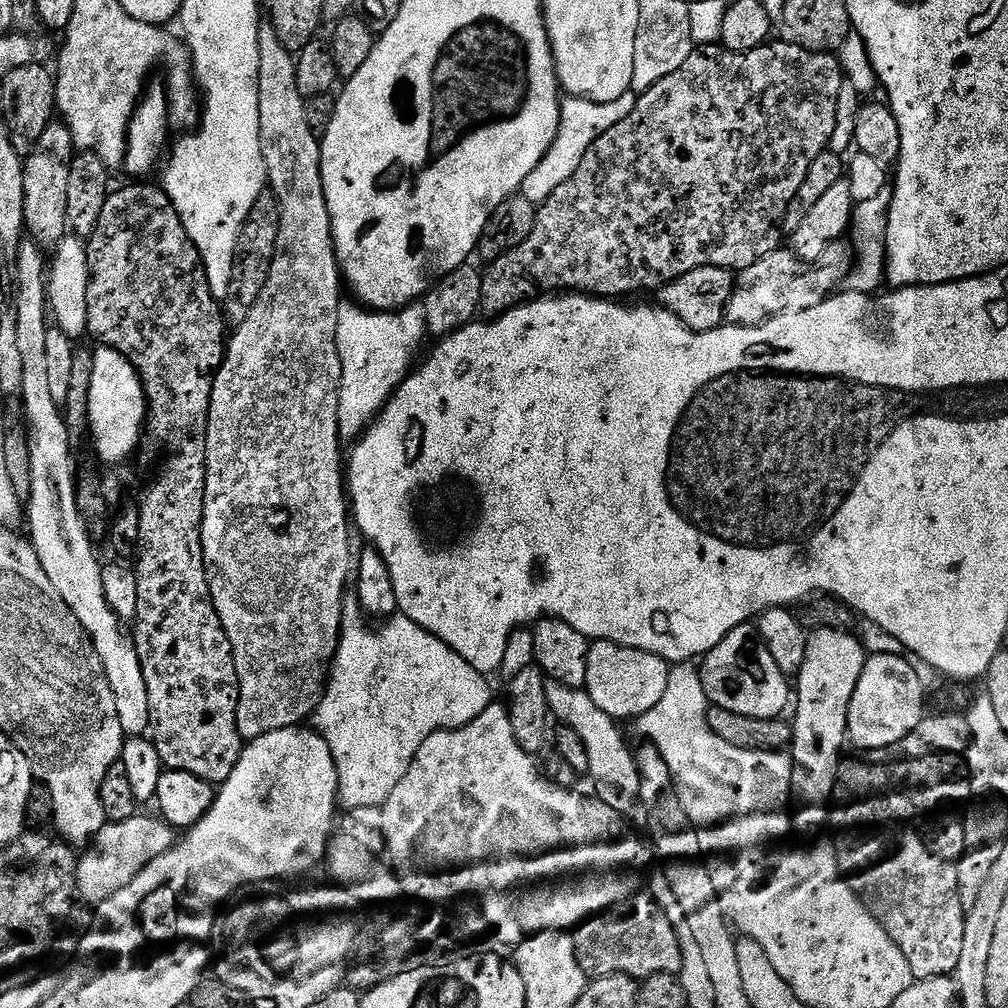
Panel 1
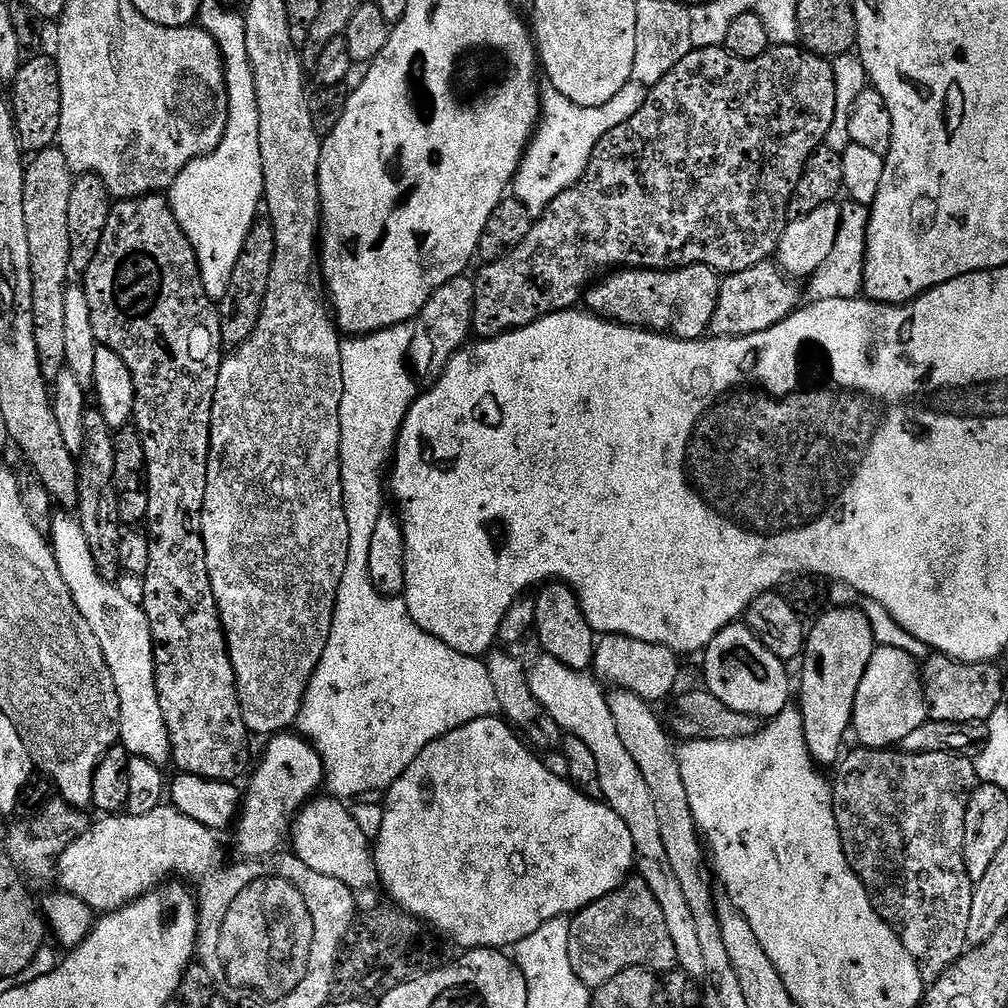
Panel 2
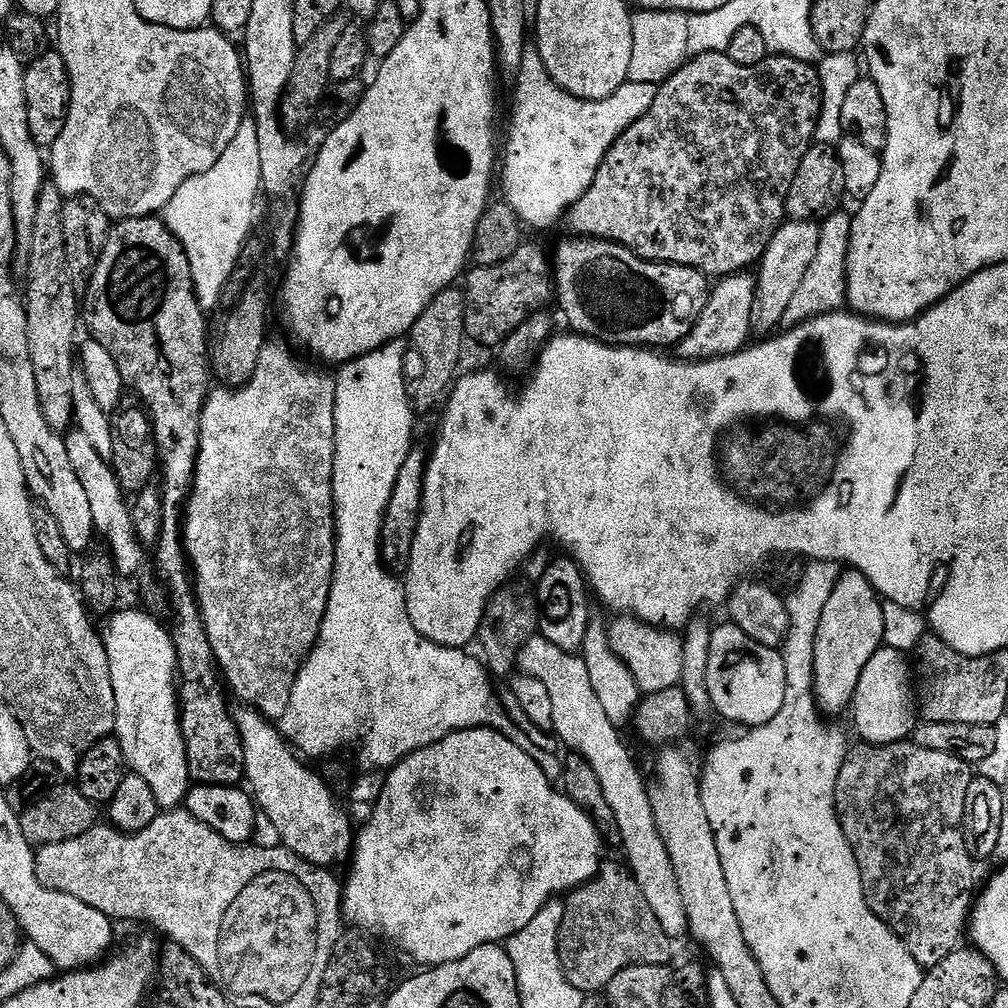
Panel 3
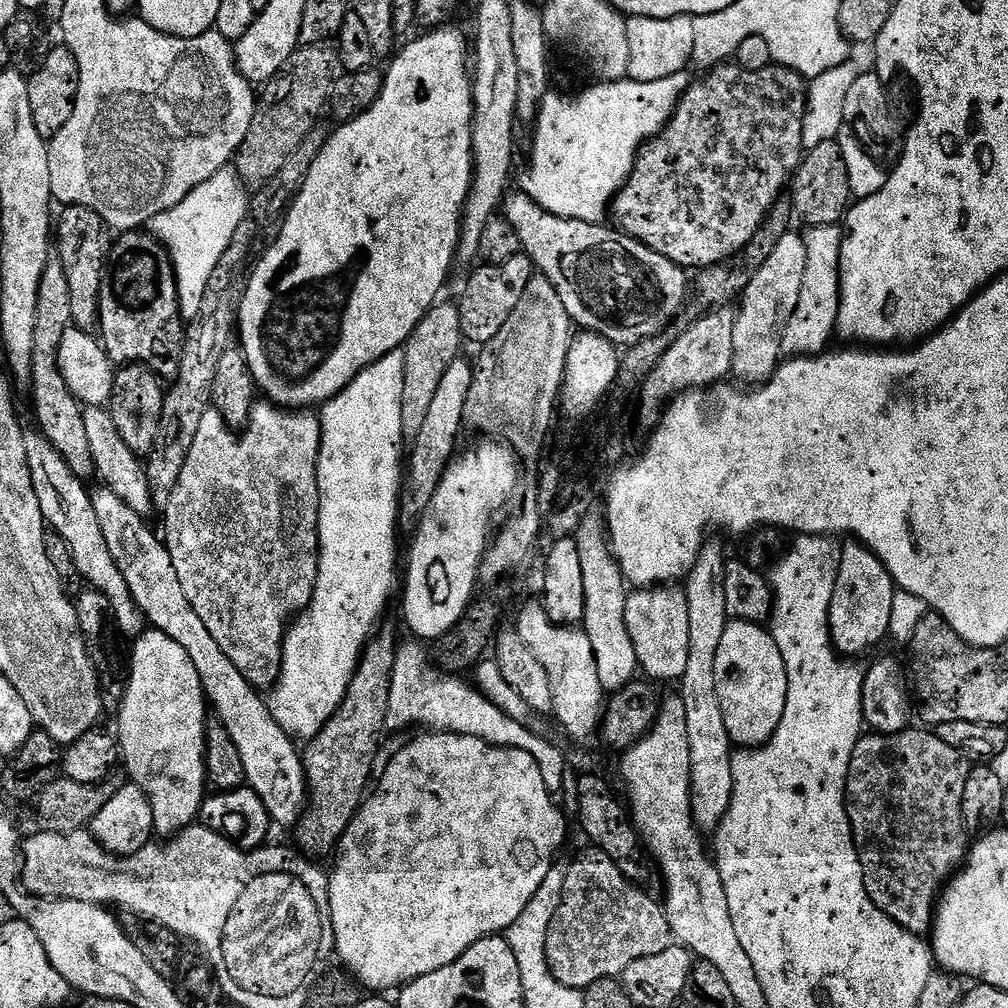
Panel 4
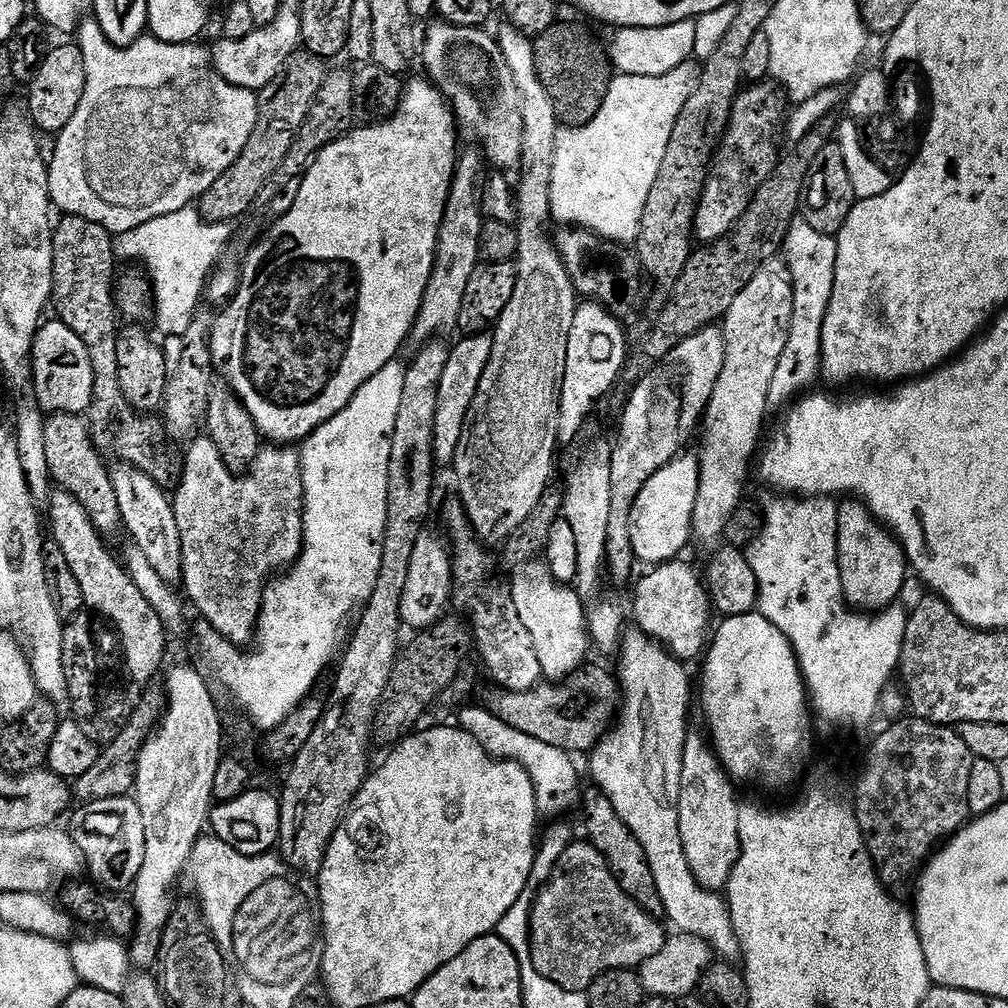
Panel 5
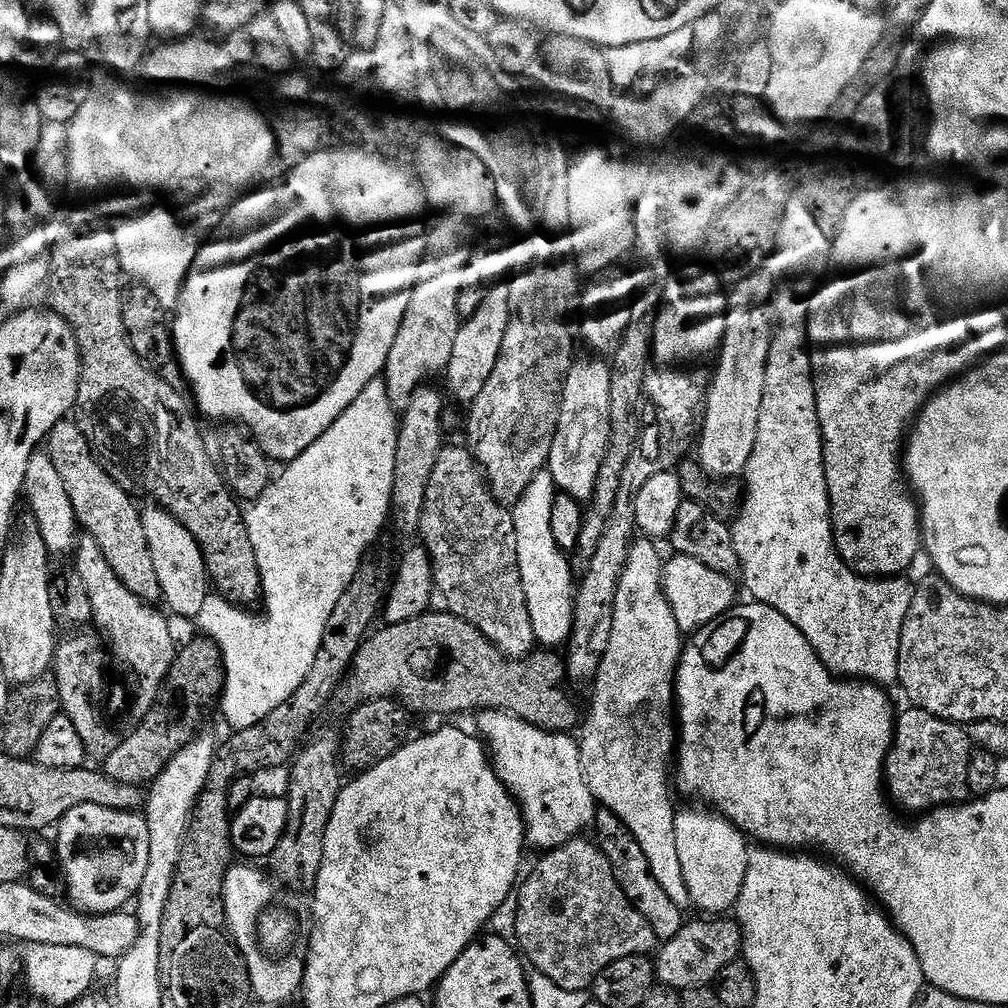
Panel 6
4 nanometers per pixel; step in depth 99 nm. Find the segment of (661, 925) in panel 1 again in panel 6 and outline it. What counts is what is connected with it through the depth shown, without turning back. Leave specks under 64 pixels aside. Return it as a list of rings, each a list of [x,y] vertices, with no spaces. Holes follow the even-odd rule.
[[[588,838],[566,842],[560,848],[551,849],[543,857],[548,864],[548,904],[544,904],[538,912],[534,912],[534,906],[530,908],[530,912],[514,910],[516,934],[520,938],[518,948],[523,959],[531,967],[546,974],[550,982],[562,986],[562,990],[571,992],[588,992],[598,974],[602,974],[602,970],[606,970],[610,962],[618,962],[618,958],[648,956],[655,953],[658,948],[658,941],[650,922],[646,922],[646,918],[642,918],[642,914],[634,910],[630,898],[622,894],[622,886],[618,886],[618,878],[614,878],[614,870],[606,854],[600,849],[599,843],[584,839]]]

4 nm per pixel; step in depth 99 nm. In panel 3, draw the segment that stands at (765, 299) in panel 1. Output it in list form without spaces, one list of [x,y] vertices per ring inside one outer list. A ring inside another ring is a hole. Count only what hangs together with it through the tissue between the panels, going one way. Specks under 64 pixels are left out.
[[[736,273],[719,279],[708,295],[706,308],[702,310],[691,332],[677,345],[677,355],[683,360],[712,360],[740,352],[748,343],[754,326],[756,307],[756,282],[749,273]]]

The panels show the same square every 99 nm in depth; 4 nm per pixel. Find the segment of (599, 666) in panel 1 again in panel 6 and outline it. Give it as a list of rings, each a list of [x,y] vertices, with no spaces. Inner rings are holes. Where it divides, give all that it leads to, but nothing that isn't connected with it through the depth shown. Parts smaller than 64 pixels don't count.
[[[679,554],[673,557],[673,560],[669,559],[664,566],[664,596],[668,599],[668,605],[672,607],[672,613],[681,633],[696,632],[704,627],[707,629],[721,618],[727,617],[733,611],[732,603],[736,600],[733,581],[727,576],[710,570],[710,566],[702,566],[698,558]]]

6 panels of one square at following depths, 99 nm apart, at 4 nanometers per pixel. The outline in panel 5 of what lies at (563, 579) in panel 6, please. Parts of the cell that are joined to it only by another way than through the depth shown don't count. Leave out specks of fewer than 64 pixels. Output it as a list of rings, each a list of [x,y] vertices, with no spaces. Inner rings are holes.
[[[533,562],[513,576],[516,577],[510,581],[510,587],[514,610],[518,610],[518,618],[522,618],[526,630],[530,630],[538,662],[544,671],[543,679],[548,682],[567,681],[587,661],[584,659],[588,656],[588,648],[590,652],[585,601],[575,587],[558,583],[547,563]]]

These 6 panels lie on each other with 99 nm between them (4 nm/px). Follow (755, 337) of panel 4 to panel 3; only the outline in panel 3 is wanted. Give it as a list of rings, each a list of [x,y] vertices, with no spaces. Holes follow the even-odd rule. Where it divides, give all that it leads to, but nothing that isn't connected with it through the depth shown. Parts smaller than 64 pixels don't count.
[[[788,220],[776,229],[774,238],[770,242],[770,246],[766,246],[764,257],[760,259],[758,271],[760,276],[755,277],[756,282],[756,307],[754,324],[757,329],[759,327],[764,334],[771,333],[773,330],[779,329],[783,322],[783,315],[789,309],[789,303],[794,299],[798,286],[803,284],[806,270],[810,267],[810,262],[814,261],[814,256],[818,252],[818,244],[820,238],[821,225],[810,220]]]

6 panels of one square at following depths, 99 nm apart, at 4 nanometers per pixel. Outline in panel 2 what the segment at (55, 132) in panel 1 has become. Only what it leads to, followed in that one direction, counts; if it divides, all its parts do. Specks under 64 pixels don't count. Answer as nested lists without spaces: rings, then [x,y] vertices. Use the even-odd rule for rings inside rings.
[[[53,146],[35,153],[27,161],[24,170],[24,193],[22,194],[22,211],[26,214],[26,239],[30,241],[30,274],[32,275],[32,305],[34,306],[34,342],[38,342],[38,358],[42,366],[42,374],[44,379],[49,382],[55,382],[58,374],[66,367],[66,338],[64,337],[64,323],[66,323],[66,294],[70,285],[68,272],[73,271],[72,259],[70,258],[70,190],[74,174],[70,170],[70,166],[66,162],[66,154],[62,154],[62,150],[58,146]]]

